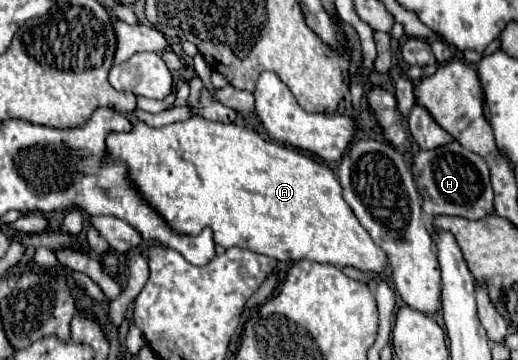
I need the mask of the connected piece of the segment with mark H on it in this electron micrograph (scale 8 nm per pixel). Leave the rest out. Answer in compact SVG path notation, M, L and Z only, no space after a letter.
M458 141L442 145L432 151L418 151L414 155L412 171L416 175L416 185L422 195L422 211L438 217L438 215L458 215L464 219L482 219L494 213L494 193L490 183L490 171L486 161L464 149Z

